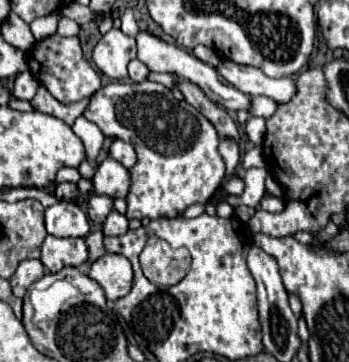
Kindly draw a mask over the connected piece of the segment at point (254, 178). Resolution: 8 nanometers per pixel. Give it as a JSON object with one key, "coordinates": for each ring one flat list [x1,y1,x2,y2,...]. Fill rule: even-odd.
{"coordinates":[[250,168,250,170,246,170,246,174,244,174,244,182,246,182,244,194,238,196,236,200,230,200,230,196,228,196,226,202,230,202,232,206,236,206,236,204,258,206,264,196,264,180,266,180,266,176,268,176,266,168]]}

